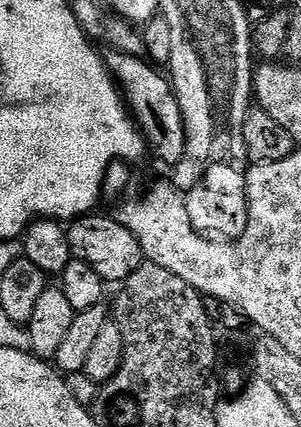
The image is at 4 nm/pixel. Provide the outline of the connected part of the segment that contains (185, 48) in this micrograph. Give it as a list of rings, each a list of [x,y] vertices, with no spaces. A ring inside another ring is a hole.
[[[168,21],[171,30],[171,54],[167,63],[168,76],[172,90],[178,97],[179,108],[182,111],[183,127],[186,133],[186,149],[180,162],[173,166],[173,186],[179,188],[182,193],[187,193],[201,180],[214,156],[216,143],[216,121],[214,119],[215,104],[209,93],[208,78],[205,75],[204,62],[196,49],[193,34],[190,33],[190,25],[184,23],[182,27],[174,27],[172,21]]]

